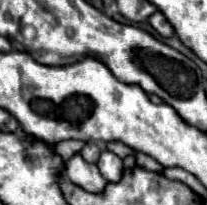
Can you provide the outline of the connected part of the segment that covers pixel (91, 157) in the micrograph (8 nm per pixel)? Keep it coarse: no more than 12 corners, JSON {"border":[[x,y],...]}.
{"border":[[95,142],[85,144],[81,156],[85,162],[97,162],[101,148]]}

